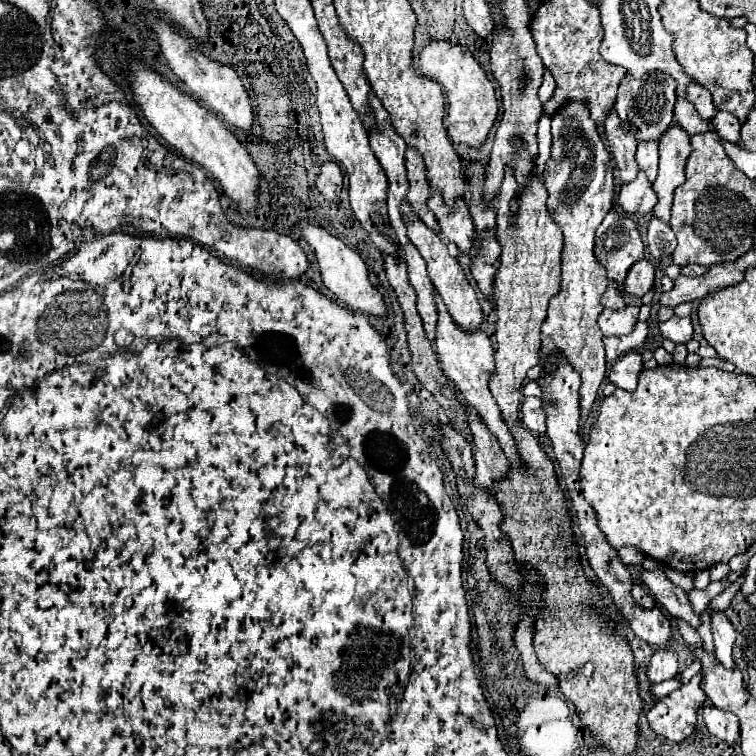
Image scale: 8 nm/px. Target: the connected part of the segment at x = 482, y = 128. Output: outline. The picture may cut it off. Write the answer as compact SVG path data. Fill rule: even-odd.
M431 41L421 53L419 53L419 65L417 71L433 81L437 81L447 97L447 133L453 143L467 143L469 147L481 147L481 143L487 139L493 121L497 117L499 105L495 97L495 87L487 79L485 69L479 65L479 61L473 57L473 53L467 49L467 45L451 43L451 41Z

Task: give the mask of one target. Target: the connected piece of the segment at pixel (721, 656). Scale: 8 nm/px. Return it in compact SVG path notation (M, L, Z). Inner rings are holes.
M717 611L713 613L713 637L715 637L715 655L717 655L717 661L725 667L735 667L733 659L731 659L731 647L735 643L735 637L737 637L737 631L733 629L731 621L727 619L727 615L723 611Z

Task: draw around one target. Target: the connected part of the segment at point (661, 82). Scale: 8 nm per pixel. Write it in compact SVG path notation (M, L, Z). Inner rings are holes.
M629 71L625 73L621 85L619 85L619 93L617 93L617 101L615 101L615 111L621 117L621 121L629 121L633 125L637 125L639 133L637 139L641 141L657 141L661 137L663 131L667 131L667 127L673 121L673 107L677 101L675 95L675 85L677 81L671 75L665 75L663 71L649 71L649 75L643 75L641 79L633 79L633 75L629 75Z

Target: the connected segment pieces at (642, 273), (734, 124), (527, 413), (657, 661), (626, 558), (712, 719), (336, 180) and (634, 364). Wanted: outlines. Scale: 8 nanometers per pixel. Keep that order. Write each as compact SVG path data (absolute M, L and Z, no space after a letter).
M641 259L629 269L629 275L625 279L625 289L629 295L643 297L651 289L653 279L655 279L653 263L649 259Z
M717 111L717 115L711 119L711 123L713 123L713 127L717 127L717 133L723 139L729 139L729 141L735 139L739 143L739 139L741 139L741 135L739 135L741 123L733 115L723 113L723 111Z
M525 397L523 401L523 407L521 407L521 413L523 413L523 423L531 429L531 431L537 431L537 433L545 433L545 415L543 411L539 411L541 407L541 401L537 397Z
M665 647L665 649L657 649L651 665L649 665L649 681L651 683L661 683L665 679L671 679L679 673L679 663L677 663L677 653L673 647Z
M625 547L625 549L619 549L619 557L623 559L625 565L641 565L647 555L639 553L639 551L633 549L633 547Z
M703 707L703 719L707 729L723 739L725 743L739 743L739 723L737 723L737 715L733 713L725 713L719 711L717 707Z
M323 163L321 165L321 173L315 179L315 183L319 185L317 189L321 191L321 195L327 201L335 201L343 189L343 171L337 163Z
M631 351L613 363L609 371L609 381L625 391L633 391L637 387L637 375L641 369L643 369L641 355L637 351Z

